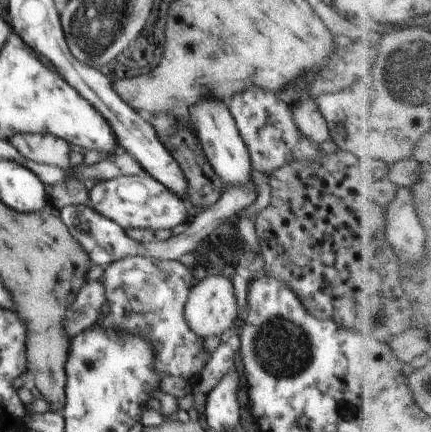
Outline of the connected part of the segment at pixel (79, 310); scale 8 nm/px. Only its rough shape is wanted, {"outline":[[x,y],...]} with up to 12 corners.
{"outline":[[87,279],[66,311],[68,339],[100,321],[107,303],[101,281]]}

